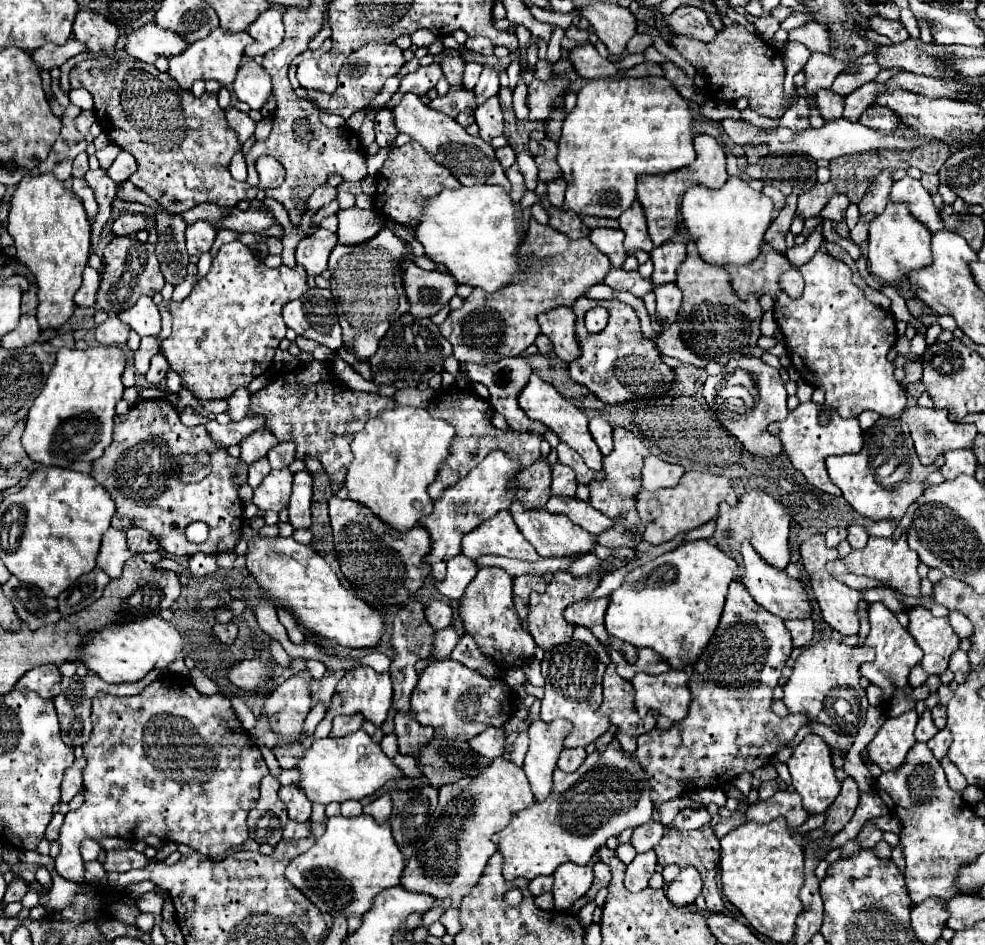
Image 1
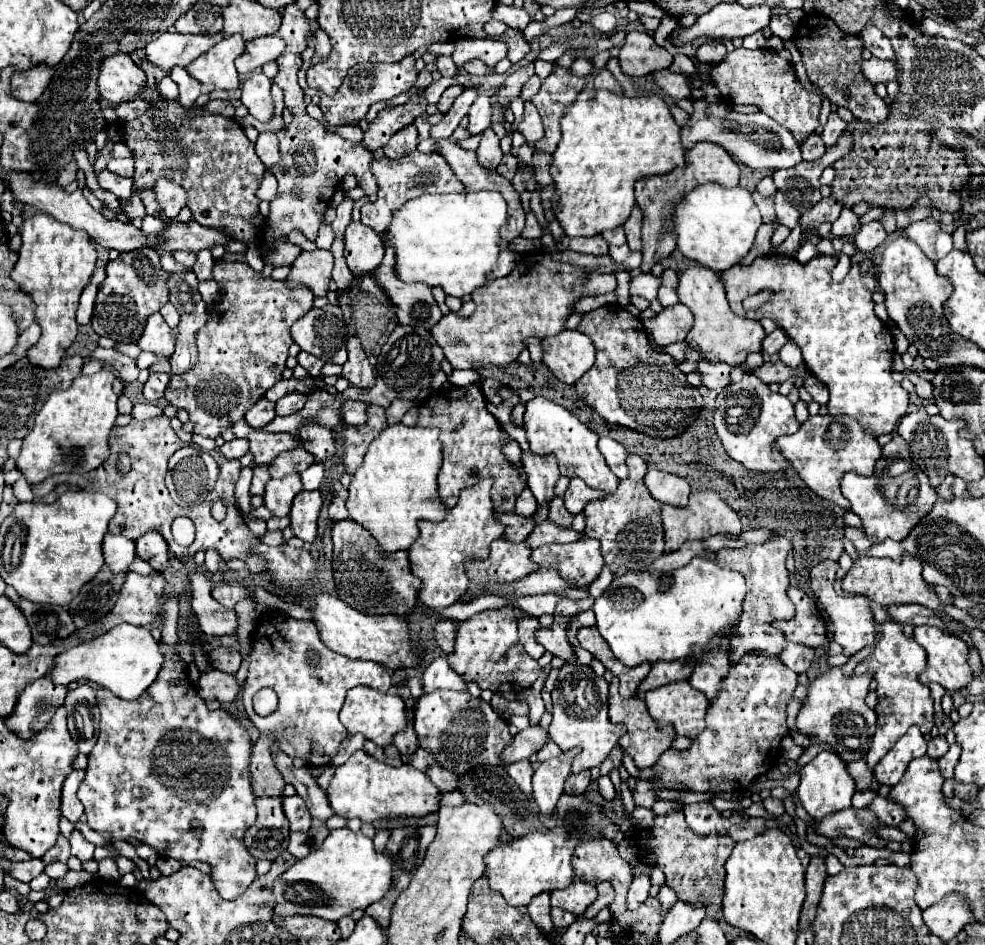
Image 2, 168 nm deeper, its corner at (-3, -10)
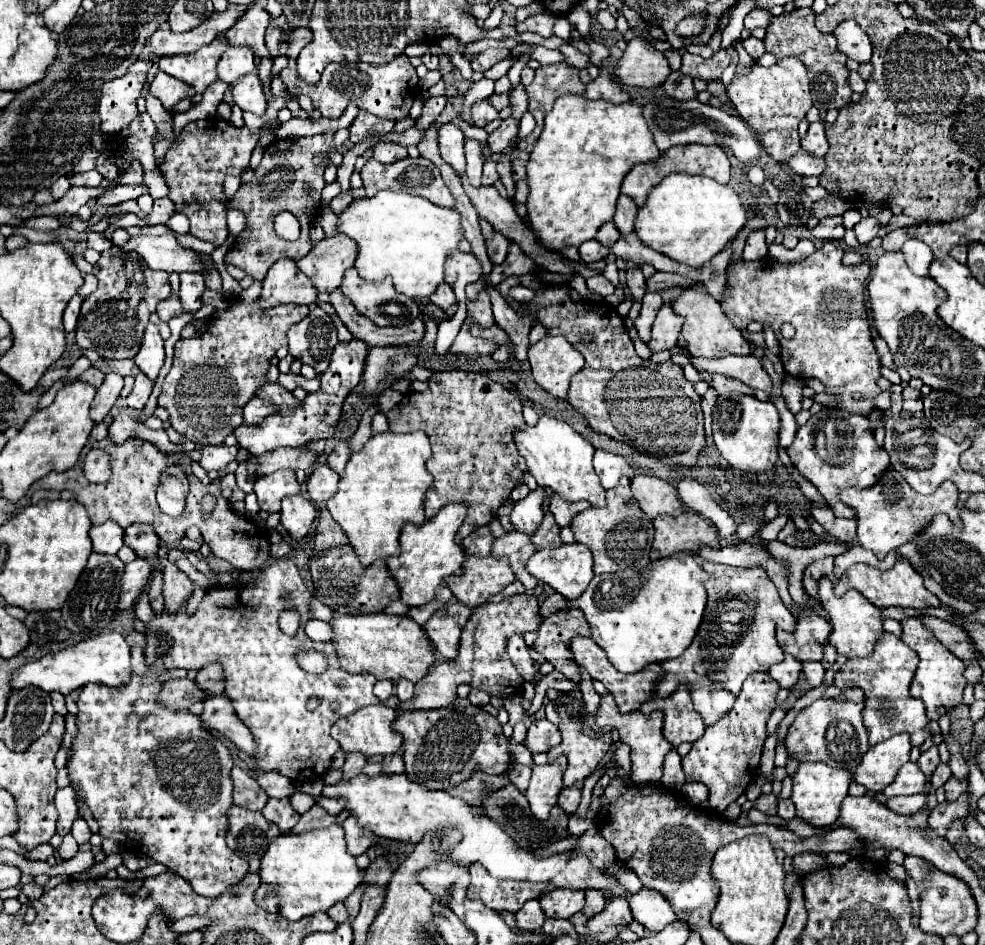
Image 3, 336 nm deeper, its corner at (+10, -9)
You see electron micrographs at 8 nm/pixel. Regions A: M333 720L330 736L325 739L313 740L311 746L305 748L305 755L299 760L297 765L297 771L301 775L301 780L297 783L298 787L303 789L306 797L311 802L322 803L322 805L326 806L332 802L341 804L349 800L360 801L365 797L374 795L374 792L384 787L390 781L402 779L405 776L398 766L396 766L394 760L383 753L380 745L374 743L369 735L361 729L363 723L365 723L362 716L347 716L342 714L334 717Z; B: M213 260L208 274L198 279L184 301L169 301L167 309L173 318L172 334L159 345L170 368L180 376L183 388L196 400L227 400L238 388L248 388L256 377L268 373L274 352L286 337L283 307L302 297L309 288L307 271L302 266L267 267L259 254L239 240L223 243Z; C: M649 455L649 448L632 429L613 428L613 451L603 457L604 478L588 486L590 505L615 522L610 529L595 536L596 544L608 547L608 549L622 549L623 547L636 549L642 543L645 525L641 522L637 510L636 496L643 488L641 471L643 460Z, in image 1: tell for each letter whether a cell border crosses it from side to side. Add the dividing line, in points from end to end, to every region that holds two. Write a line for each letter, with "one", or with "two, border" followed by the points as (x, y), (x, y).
A: two, border (360, 728), (343, 736), (330, 736)
B: one
C: one

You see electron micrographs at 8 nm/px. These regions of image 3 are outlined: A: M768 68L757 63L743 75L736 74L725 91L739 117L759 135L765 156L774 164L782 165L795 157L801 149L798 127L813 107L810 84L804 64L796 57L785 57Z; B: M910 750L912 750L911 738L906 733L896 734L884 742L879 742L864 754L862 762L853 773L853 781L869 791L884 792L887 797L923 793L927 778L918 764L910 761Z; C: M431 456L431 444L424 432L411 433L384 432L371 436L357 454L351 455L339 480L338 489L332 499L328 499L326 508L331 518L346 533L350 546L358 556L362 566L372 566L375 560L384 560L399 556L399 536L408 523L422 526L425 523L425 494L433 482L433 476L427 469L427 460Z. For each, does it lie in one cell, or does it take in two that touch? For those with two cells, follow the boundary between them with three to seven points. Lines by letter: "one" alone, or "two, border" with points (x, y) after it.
A: one
B: two, border (909, 761), (895, 774), (895, 778), (883, 791)
C: one

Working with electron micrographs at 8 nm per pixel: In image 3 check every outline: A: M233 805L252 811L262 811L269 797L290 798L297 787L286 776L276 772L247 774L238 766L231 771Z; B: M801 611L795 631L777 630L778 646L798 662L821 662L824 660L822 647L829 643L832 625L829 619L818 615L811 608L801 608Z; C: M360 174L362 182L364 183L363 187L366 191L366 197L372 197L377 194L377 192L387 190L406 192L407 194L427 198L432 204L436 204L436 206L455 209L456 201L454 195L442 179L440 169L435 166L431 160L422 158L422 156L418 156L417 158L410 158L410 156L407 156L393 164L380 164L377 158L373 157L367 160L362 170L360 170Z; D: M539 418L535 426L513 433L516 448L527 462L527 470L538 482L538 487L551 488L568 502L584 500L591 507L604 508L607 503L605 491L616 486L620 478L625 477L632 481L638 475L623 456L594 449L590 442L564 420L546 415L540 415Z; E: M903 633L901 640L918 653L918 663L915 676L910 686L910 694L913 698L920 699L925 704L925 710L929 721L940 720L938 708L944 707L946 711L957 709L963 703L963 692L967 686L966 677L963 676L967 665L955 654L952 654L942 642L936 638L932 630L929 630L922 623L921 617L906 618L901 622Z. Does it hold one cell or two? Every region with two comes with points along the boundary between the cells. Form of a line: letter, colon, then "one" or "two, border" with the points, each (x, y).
A: two, border (254, 774), (253, 776), (257, 783), (269, 796)
B: one
C: one
D: two, border (595, 449), (592, 456), (593, 470), (604, 491)
E: one

